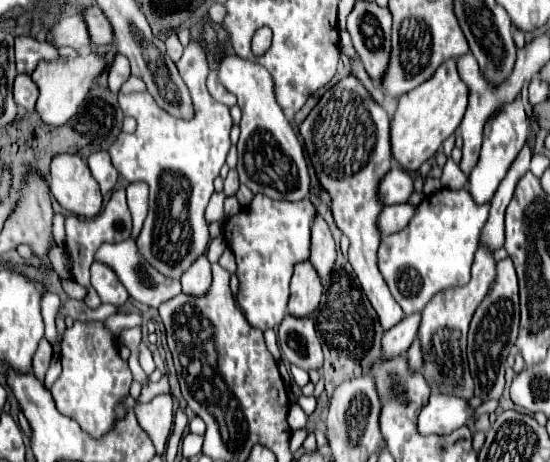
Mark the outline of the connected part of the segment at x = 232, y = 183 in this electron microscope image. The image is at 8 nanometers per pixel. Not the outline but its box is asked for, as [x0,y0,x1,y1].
[224,169,238,197]

